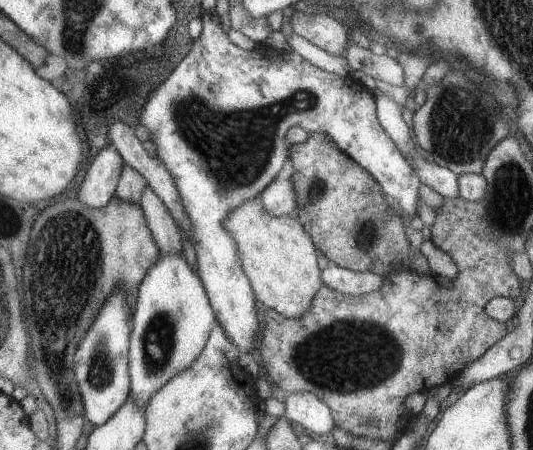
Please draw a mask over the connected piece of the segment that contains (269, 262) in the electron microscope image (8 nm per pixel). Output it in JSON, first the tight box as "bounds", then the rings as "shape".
{"bounds":[222,195,322,318],"shape":[[[257,195],[237,205],[225,217],[222,225],[236,243],[240,264],[245,272],[245,277],[248,277],[248,280],[252,283],[252,290],[256,293],[259,305],[262,305],[263,309],[275,310],[287,318],[296,318],[308,311],[316,292],[322,286],[322,281],[319,281],[317,255],[315,255],[315,249],[313,249],[312,239],[300,222],[288,215],[275,217],[268,214],[263,208],[260,196]]]}

